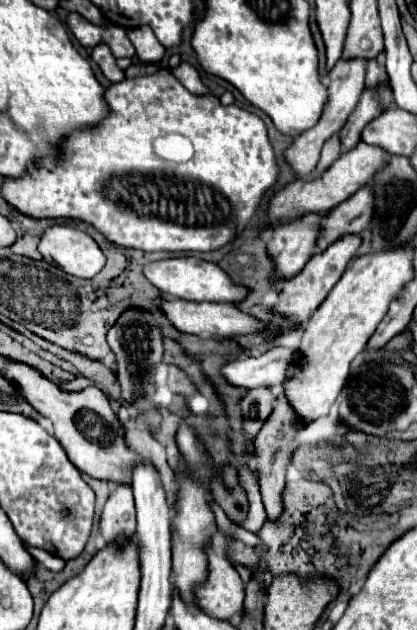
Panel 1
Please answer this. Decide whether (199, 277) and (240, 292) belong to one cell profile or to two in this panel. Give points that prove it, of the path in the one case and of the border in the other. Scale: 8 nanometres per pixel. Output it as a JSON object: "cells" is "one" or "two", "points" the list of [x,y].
{"cells":"one","points":[[220,291]]}

